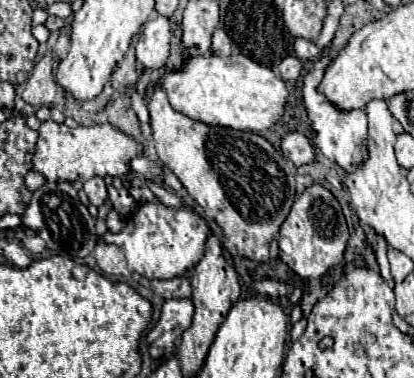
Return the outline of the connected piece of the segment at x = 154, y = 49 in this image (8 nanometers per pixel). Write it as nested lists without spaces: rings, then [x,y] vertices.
[[[156,16],[148,20],[136,42],[136,58],[144,68],[158,70],[164,68],[170,56],[170,22],[166,16]]]

